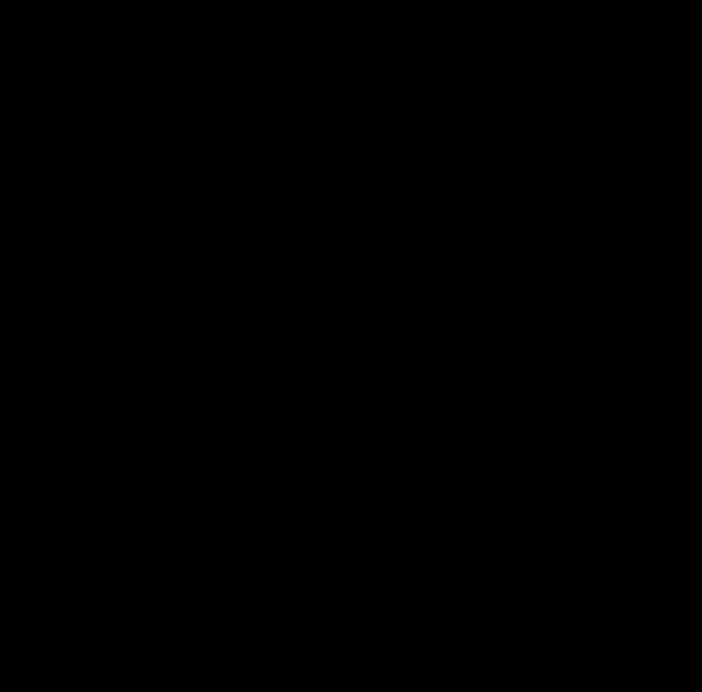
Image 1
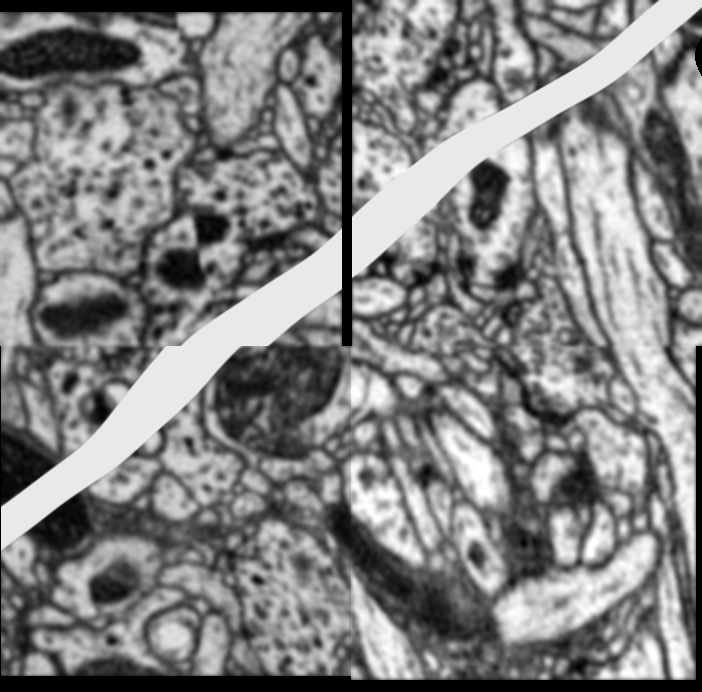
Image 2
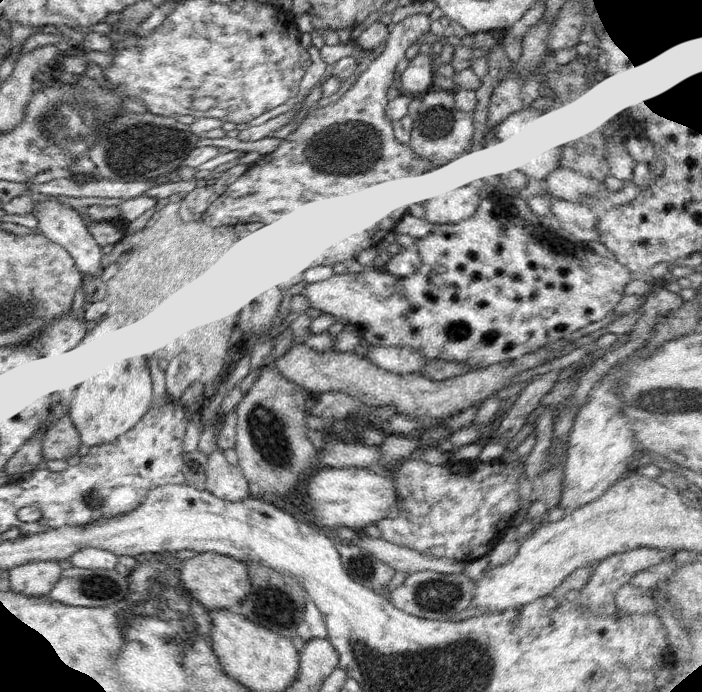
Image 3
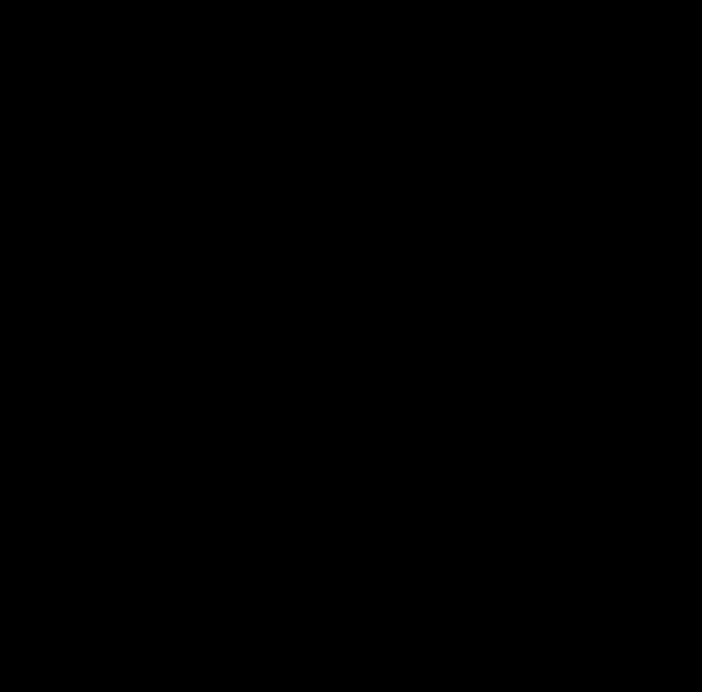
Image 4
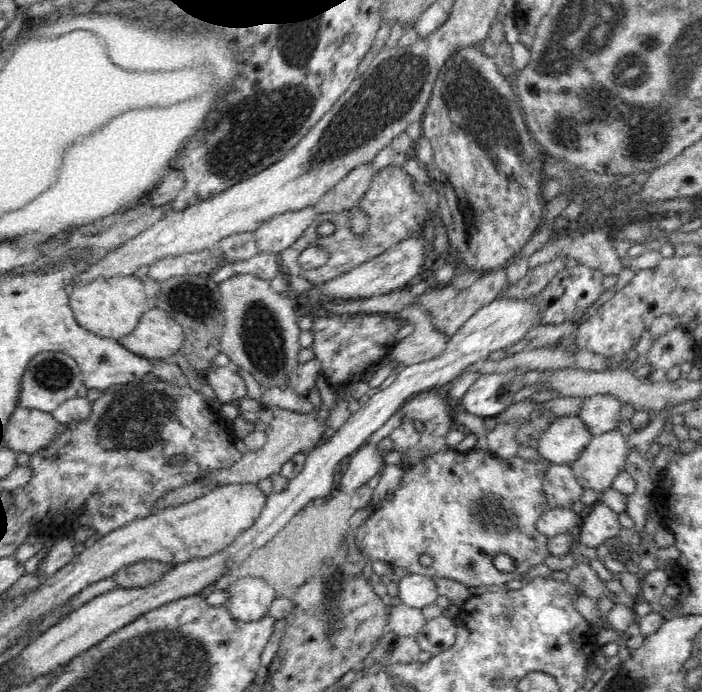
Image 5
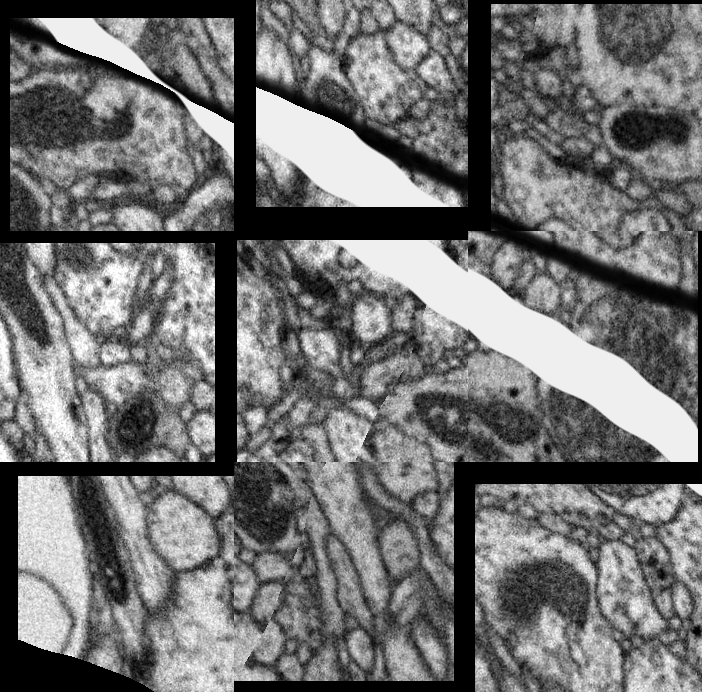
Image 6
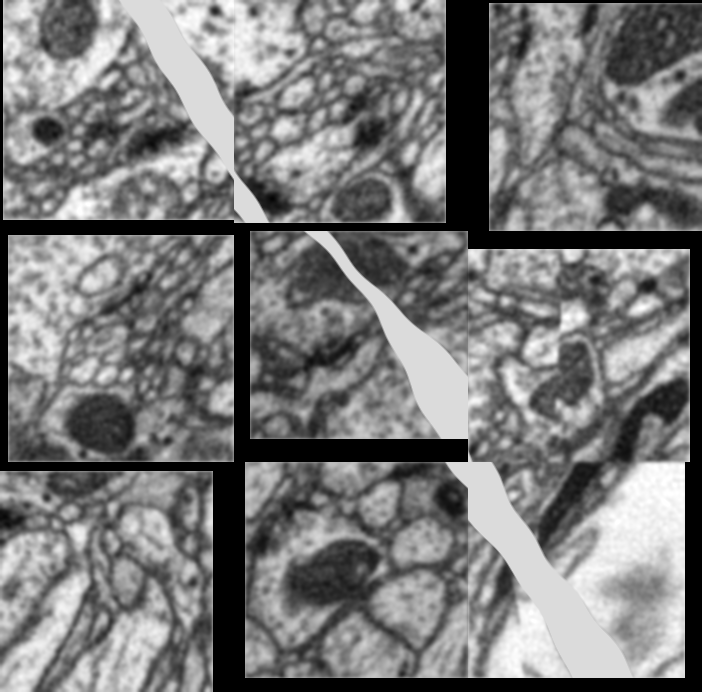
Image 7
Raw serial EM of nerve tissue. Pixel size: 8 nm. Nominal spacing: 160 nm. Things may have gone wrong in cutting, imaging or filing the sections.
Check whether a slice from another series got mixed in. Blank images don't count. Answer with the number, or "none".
2

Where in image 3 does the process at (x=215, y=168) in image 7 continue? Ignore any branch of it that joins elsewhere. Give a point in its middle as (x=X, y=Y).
(x=417, y=77)

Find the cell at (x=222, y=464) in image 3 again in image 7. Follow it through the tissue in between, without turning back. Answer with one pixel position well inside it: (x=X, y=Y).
(x=379, y=505)

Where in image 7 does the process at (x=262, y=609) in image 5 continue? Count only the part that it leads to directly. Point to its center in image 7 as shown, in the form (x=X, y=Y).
(x=149, y=537)

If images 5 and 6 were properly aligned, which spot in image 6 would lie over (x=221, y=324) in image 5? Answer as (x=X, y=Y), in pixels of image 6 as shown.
(x=157, y=420)

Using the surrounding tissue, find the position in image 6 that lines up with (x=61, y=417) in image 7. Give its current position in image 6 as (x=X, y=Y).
(x=525, y=391)

